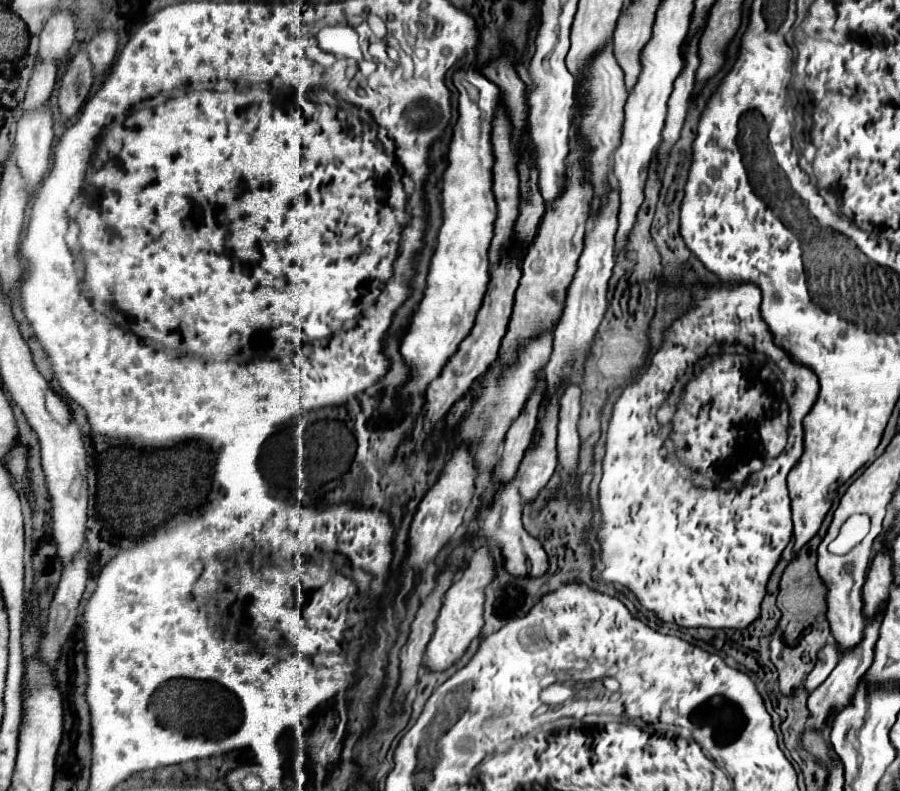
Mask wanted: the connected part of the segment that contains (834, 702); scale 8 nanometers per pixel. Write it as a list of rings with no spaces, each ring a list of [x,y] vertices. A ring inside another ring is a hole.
[[[883,613],[877,615],[877,619],[867,619],[867,623],[865,623],[865,639],[861,639],[861,643],[857,643],[857,647],[853,647],[853,651],[845,651],[845,655],[841,655],[841,661],[833,669],[833,675],[829,675],[829,679],[825,679],[825,683],[821,683],[821,687],[817,687],[811,693],[807,705],[809,705],[811,715],[817,719],[817,723],[815,723],[817,729],[821,729],[823,723],[827,721],[829,709],[835,707],[837,713],[839,713],[851,701],[859,679],[869,669],[869,663],[873,663],[873,645],[877,643],[877,635],[879,635],[879,629],[881,629],[881,619],[883,619]]]

